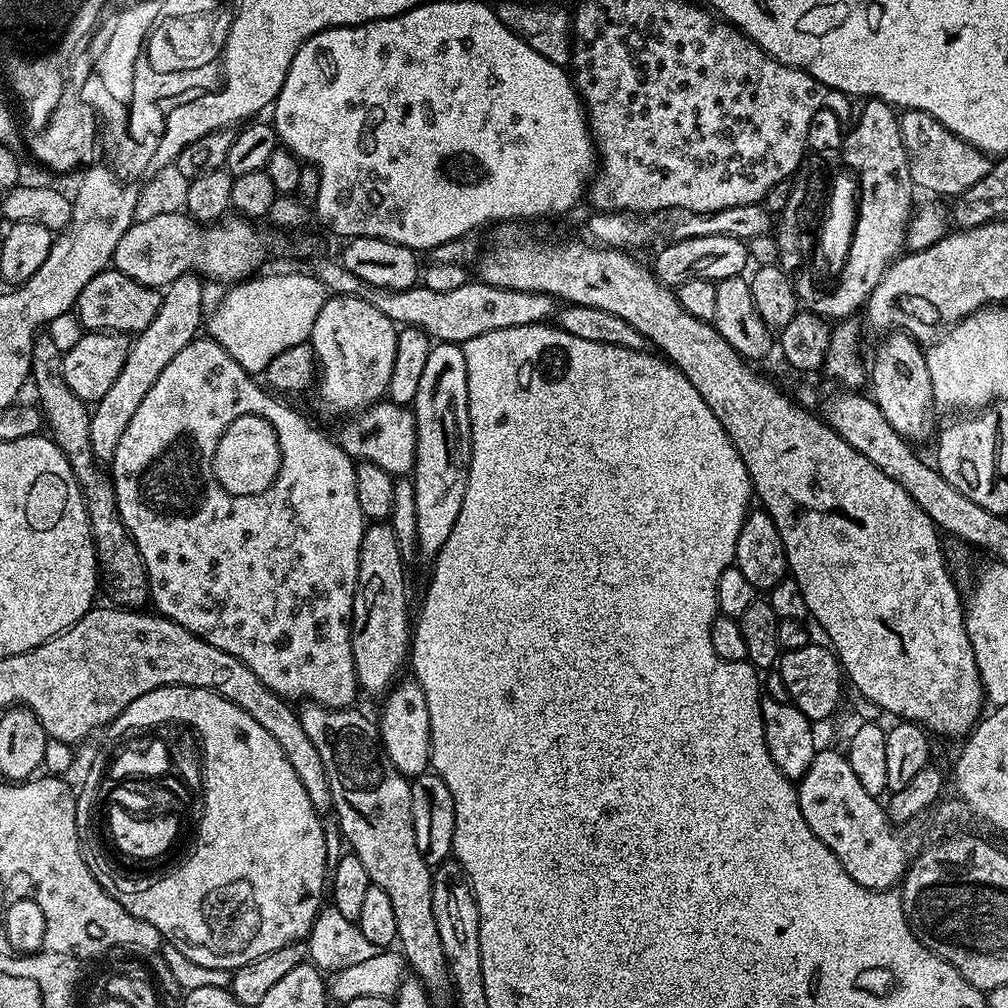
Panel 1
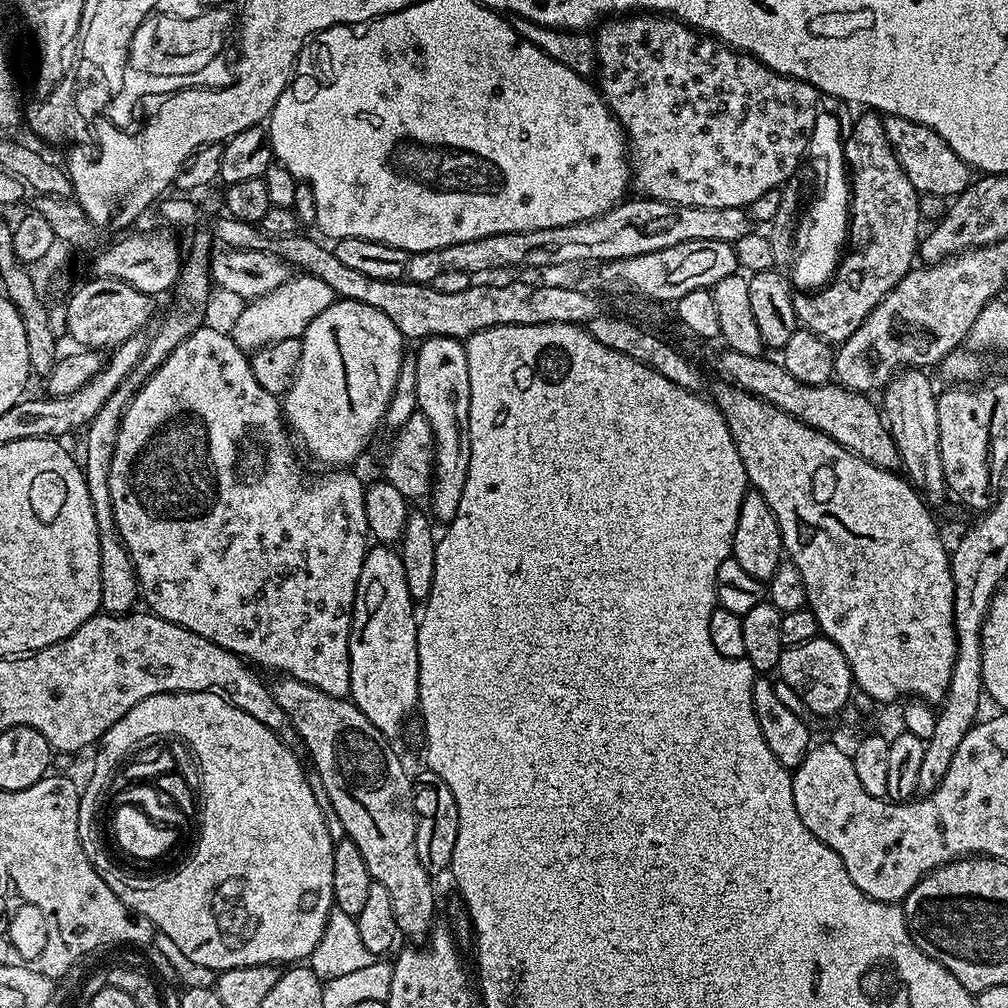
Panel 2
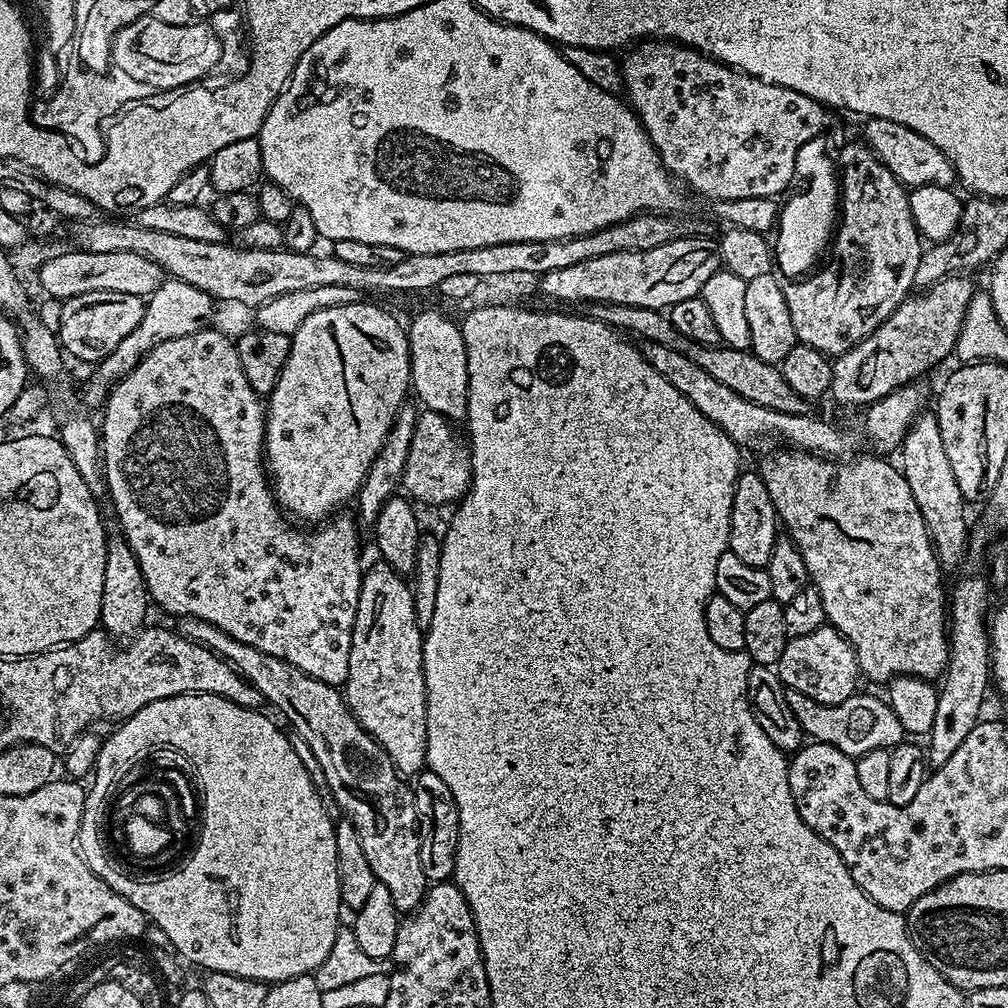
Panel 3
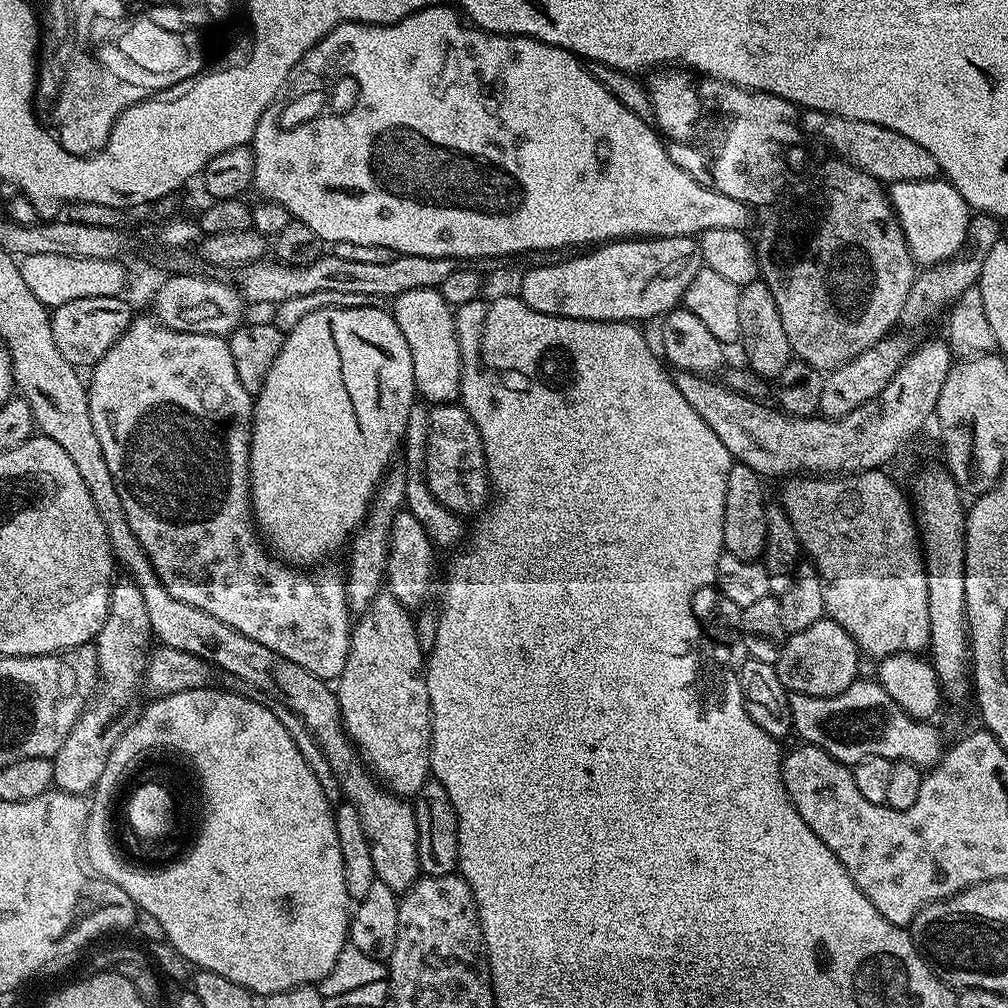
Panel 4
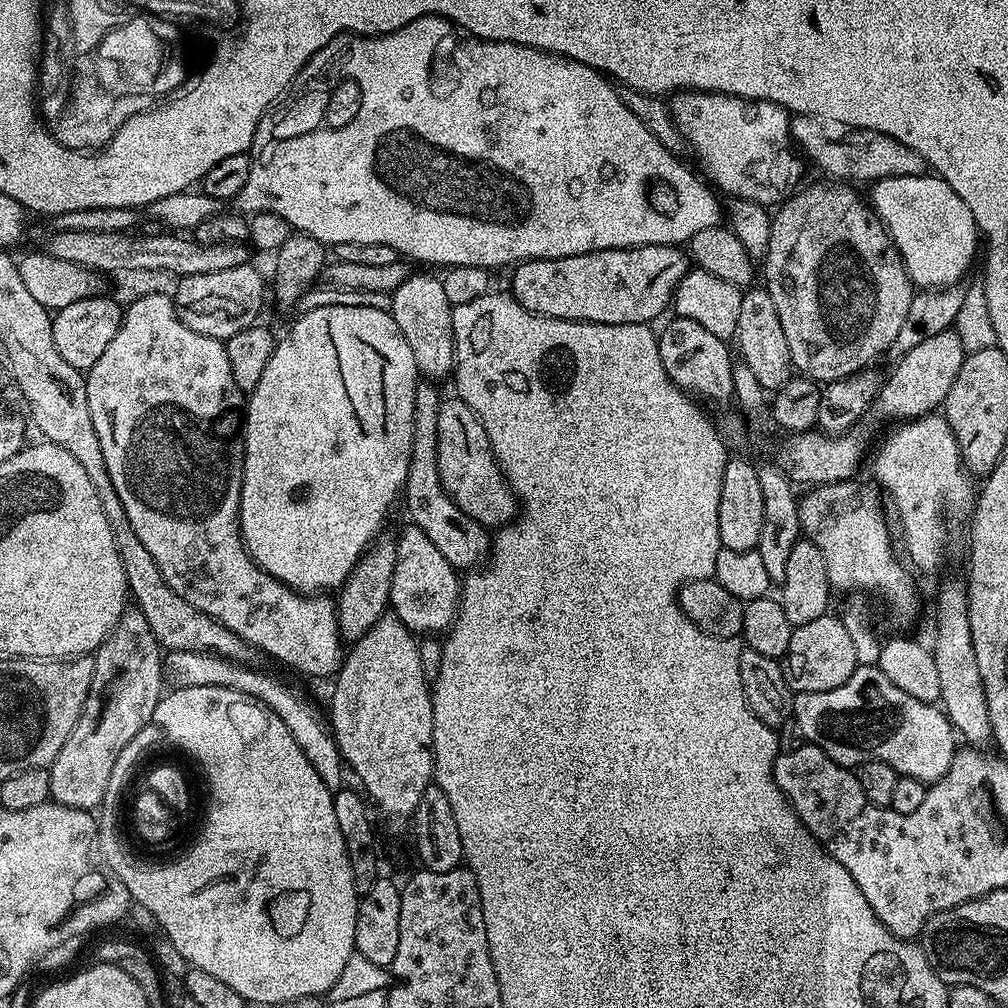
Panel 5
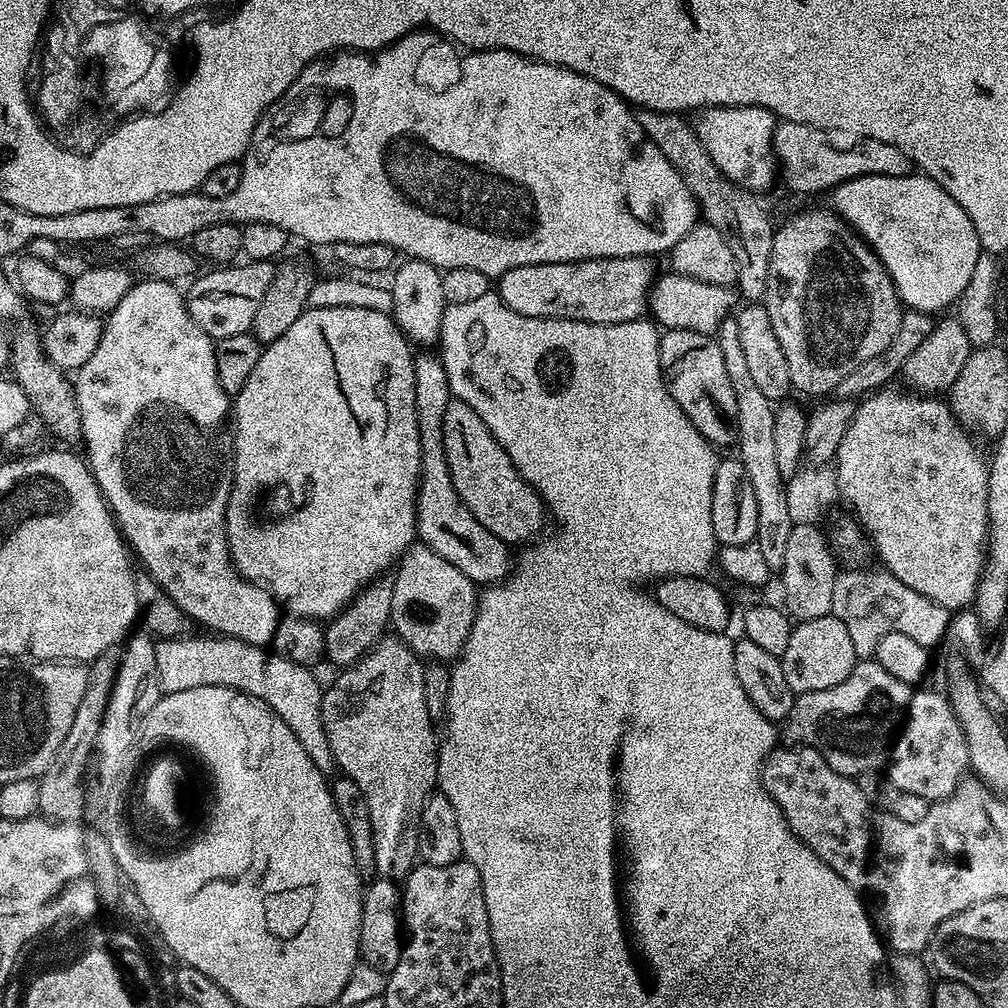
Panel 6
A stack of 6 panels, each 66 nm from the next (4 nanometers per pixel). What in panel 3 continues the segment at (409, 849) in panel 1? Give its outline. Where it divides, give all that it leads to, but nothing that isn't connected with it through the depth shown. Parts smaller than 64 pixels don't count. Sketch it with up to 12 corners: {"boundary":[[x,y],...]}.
{"boundary":[[210,622],[228,661],[314,750],[397,912],[430,887],[416,793],[341,689]]}

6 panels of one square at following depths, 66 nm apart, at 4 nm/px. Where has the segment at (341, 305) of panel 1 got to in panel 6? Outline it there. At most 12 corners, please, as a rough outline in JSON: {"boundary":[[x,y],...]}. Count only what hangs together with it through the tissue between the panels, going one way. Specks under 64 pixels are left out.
{"boundary":[[308,308],[235,393],[236,571],[330,621],[417,539],[413,355]]}

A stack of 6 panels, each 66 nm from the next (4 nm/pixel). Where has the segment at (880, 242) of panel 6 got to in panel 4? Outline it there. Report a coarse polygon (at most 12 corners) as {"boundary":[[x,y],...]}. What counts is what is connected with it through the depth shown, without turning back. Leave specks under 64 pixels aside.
{"boundary":[[943,178],[897,180],[896,219],[913,260],[964,247],[970,209]]}

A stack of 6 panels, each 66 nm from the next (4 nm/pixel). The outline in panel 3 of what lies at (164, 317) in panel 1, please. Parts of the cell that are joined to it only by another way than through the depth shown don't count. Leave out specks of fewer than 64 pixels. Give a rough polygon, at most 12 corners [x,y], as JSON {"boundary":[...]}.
{"boundary":[[105,523],[99,627],[131,638],[150,609],[146,578],[117,523]]}

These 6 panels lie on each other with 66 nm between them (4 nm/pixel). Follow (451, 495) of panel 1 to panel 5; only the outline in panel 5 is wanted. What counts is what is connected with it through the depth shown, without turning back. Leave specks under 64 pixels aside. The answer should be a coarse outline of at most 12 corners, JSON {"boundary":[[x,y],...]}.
{"boundary":[[410,274],[391,314],[416,371],[453,371],[453,305],[439,275]]}

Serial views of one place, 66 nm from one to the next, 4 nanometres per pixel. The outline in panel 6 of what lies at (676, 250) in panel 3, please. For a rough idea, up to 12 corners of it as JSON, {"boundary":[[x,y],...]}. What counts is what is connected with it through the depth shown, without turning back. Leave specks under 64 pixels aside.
{"boundary":[[646,256],[518,266],[510,310],[621,324],[648,312]]}

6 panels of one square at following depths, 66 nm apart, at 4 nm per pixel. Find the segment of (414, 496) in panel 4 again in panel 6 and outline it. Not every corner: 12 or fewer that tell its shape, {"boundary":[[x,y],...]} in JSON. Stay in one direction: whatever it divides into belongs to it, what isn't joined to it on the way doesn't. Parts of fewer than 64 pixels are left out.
{"boundary":[[435,351],[412,357],[420,435],[416,530],[477,586],[499,584],[509,545],[470,514],[446,462],[454,399]]}

